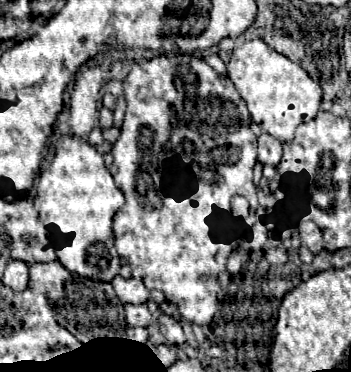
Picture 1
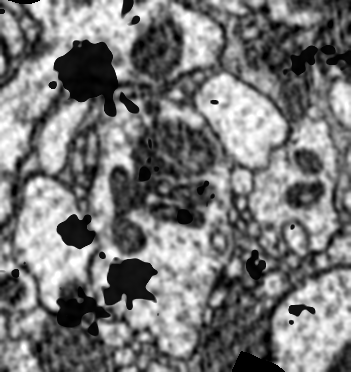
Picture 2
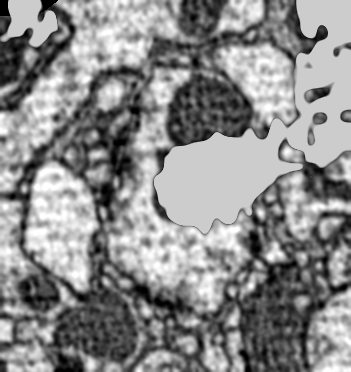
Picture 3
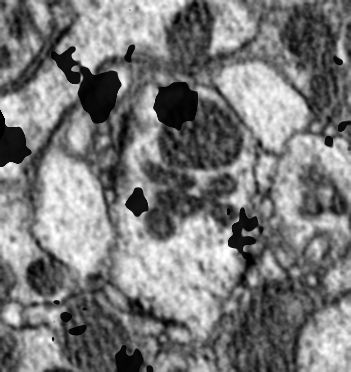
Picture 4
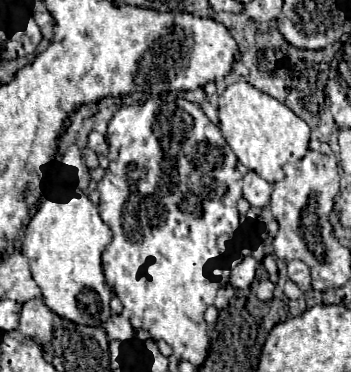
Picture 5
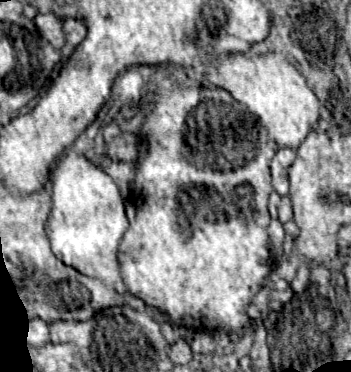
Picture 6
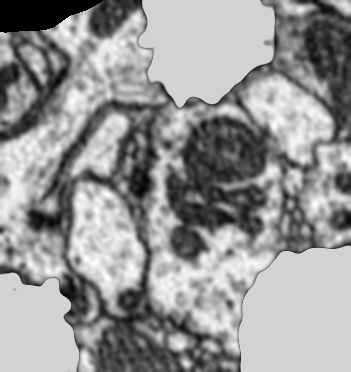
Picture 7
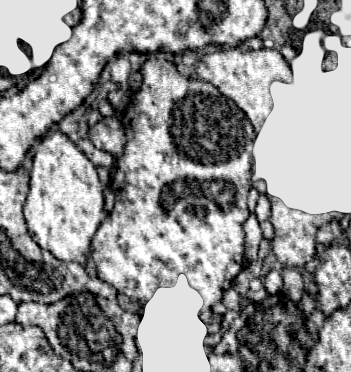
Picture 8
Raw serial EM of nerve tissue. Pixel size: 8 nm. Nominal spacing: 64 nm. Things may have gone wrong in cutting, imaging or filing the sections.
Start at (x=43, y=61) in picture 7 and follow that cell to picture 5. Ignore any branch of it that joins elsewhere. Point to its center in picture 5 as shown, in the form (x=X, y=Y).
(x=25, y=37)

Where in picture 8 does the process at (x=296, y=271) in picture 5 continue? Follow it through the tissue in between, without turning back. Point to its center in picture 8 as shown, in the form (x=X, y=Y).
(x=327, y=235)

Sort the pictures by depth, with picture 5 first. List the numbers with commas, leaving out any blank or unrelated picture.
5, 1, 2, 7, 4, 3, 6, 8

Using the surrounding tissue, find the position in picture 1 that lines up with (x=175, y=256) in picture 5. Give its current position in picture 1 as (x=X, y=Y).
(x=187, y=217)

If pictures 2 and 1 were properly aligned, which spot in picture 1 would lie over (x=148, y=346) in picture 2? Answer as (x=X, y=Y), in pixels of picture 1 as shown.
(x=164, y=307)

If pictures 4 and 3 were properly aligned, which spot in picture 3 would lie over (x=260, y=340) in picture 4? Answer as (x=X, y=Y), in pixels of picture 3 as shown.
(x=266, y=324)

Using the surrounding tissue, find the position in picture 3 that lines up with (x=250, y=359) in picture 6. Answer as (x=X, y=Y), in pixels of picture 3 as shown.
(x=223, y=339)

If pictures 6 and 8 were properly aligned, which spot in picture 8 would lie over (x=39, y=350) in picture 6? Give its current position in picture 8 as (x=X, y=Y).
(x=8, y=330)

